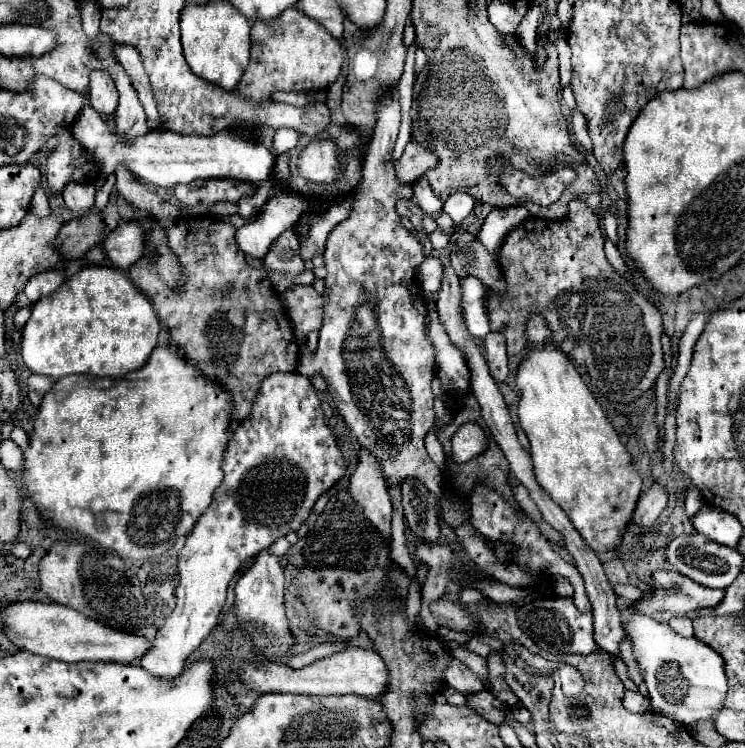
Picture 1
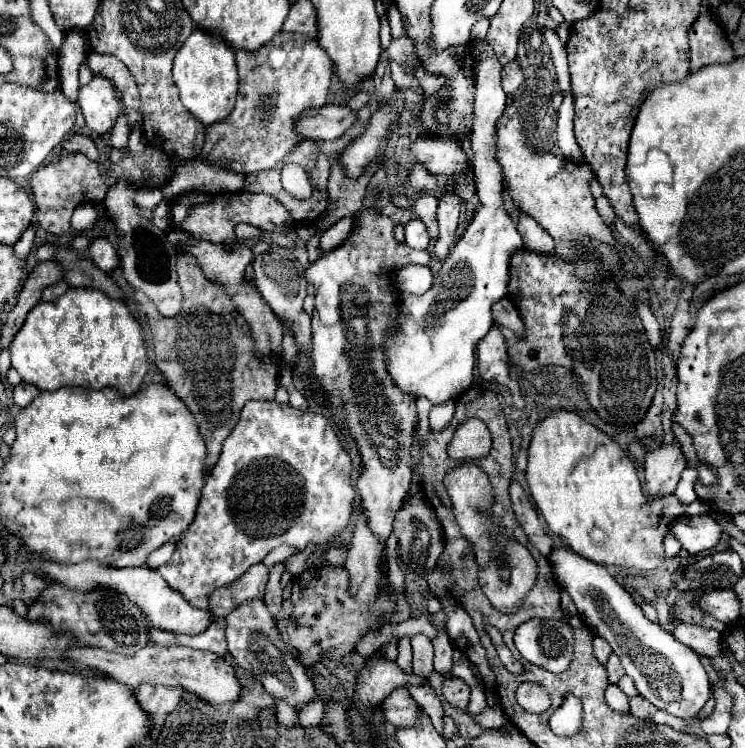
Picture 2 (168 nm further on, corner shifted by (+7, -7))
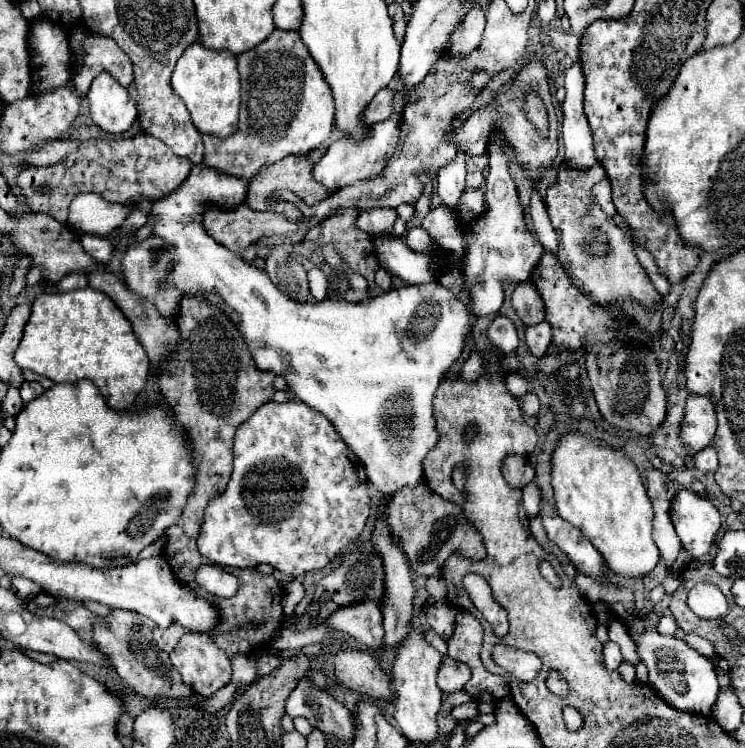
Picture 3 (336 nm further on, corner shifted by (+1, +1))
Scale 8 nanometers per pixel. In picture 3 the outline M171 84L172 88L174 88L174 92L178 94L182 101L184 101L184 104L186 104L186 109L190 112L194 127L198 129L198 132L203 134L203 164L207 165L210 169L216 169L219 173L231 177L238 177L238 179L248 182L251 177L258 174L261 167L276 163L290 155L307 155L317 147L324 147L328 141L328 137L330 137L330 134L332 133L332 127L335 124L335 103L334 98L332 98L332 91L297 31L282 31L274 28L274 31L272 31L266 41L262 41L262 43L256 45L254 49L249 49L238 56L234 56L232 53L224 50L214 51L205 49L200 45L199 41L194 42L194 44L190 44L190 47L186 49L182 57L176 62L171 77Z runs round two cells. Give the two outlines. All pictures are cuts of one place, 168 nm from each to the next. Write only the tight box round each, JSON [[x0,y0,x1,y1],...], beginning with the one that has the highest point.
[[203,28,335,181],[172,41,241,138]]

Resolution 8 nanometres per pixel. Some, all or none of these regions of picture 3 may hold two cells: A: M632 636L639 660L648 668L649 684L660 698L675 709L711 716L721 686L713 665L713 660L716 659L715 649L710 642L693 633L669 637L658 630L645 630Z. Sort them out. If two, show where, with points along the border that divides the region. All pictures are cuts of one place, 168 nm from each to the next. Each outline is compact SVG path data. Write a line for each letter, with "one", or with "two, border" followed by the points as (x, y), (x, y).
A: two, border (678, 636), (704, 656), (713, 659)

